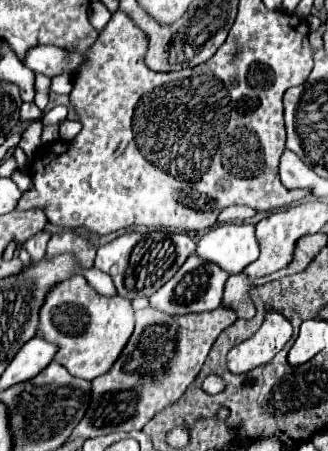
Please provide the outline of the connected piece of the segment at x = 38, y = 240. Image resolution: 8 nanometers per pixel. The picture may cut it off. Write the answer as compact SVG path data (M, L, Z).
M38 232L36 236L32 236L32 238L28 238L28 242L24 242L24 246L26 246L26 250L28 250L28 254L32 256L32 260L42 260L44 258L44 254L46 254L46 244L48 244L48 240L52 238L52 234L50 232Z

